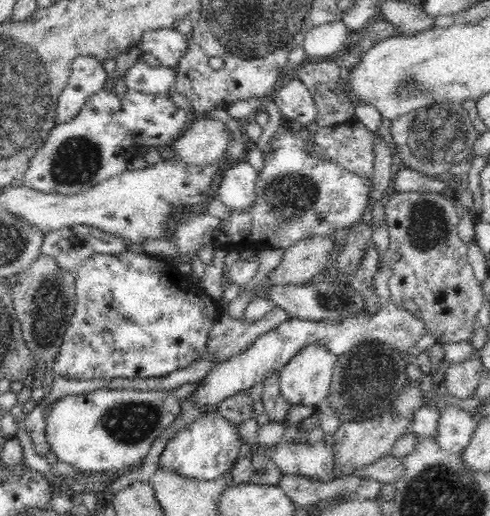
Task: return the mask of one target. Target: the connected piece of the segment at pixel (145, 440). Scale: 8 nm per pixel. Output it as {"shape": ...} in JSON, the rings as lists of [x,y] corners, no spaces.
{"shape":[[[99,389],[65,396],[49,407],[46,418],[46,435],[51,458],[71,464],[83,473],[121,472],[142,462],[153,442],[175,422],[180,412],[181,401],[175,393],[166,389],[147,392],[135,389]]]}

